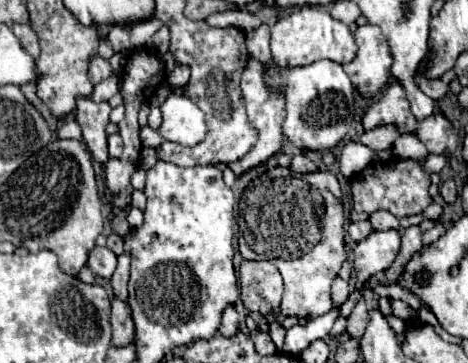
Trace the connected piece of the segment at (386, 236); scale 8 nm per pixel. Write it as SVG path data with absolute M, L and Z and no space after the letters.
M397 230L371 232L365 240L357 242L355 272L359 284L363 284L369 276L387 270L399 252L399 244L401 244L401 234Z

